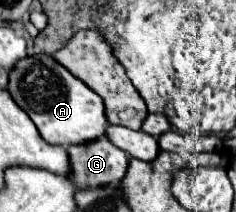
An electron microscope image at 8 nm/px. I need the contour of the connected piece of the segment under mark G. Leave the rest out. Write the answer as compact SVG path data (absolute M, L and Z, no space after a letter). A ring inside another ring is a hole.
M106 137L84 147L68 147L70 177L80 189L96 189L120 183L128 169L128 155L114 147Z

